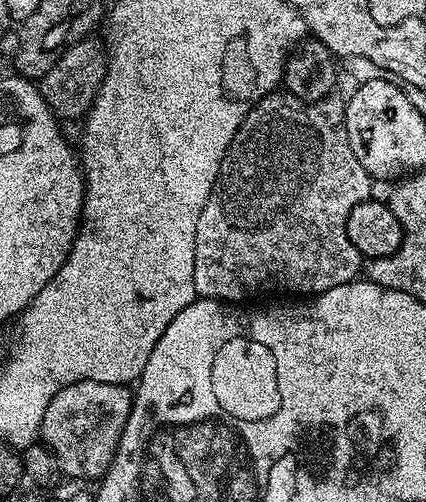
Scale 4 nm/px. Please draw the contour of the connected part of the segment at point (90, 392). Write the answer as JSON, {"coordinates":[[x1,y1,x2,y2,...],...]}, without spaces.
{"coordinates":[[92,380,73,382,57,394,53,394,49,406,45,406,45,418,41,420,39,434,42,443,55,457,56,465,61,469,62,475,63,472,67,475,64,477,95,475,98,477,101,470,105,470,111,465,111,460,115,457,115,451,119,445,119,439,125,430,125,422,131,413,132,399,133,392,130,387,121,384,93,382]]}

